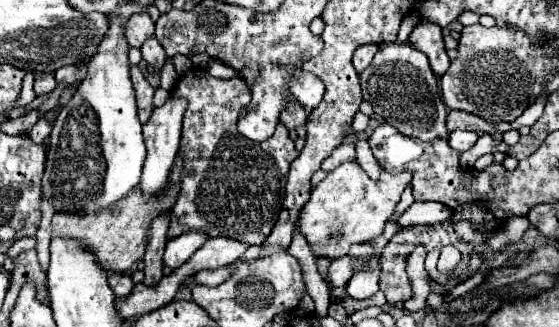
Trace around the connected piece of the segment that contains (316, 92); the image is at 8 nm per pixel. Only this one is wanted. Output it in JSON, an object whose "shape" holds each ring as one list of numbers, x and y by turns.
{"shape":[[300,70,300,74,296,74,296,78,292,78,292,94,310,112,322,102,324,82,316,74]]}

